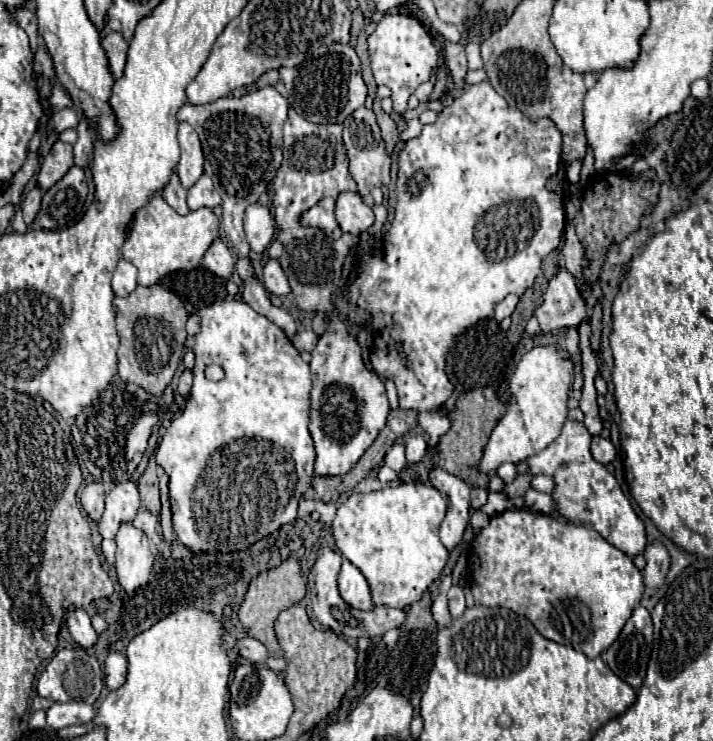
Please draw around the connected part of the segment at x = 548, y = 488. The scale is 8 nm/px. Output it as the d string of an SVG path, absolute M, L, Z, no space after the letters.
M536 475L536 477L532 477L530 487L536 489L536 491L542 491L542 493L552 493L554 491L554 481L546 475Z

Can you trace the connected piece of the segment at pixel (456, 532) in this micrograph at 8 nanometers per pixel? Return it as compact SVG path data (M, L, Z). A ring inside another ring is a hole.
M434 467L430 471L430 483L432 487L436 487L438 491L442 491L442 495L448 501L448 509L446 509L446 517L440 525L440 539L446 545L448 551L452 551L458 541L462 539L466 527L468 527L468 519L470 519L470 487L456 475L446 473L440 467Z

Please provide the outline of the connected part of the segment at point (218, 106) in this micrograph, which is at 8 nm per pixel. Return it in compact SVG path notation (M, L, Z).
M264 87L240 99L222 97L206 105L186 103L178 111L178 121L190 123L200 135L204 149L204 173L214 181L222 197L222 227L238 259L250 259L250 247L244 237L244 211L266 193L282 163L282 125L286 121L286 99L274 89Z

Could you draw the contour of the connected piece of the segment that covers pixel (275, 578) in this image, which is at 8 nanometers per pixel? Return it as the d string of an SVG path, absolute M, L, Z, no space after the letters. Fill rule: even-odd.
M286 559L280 567L260 573L256 579L250 581L250 587L248 587L248 593L244 595L238 617L240 617L240 623L246 629L246 633L250 637L258 639L268 649L270 657L282 657L282 649L280 649L280 645L276 641L276 633L274 633L274 621L276 621L278 613L296 605L298 601L302 601L304 595L306 595L306 583L302 579L302 571L300 571L300 565L296 559Z

